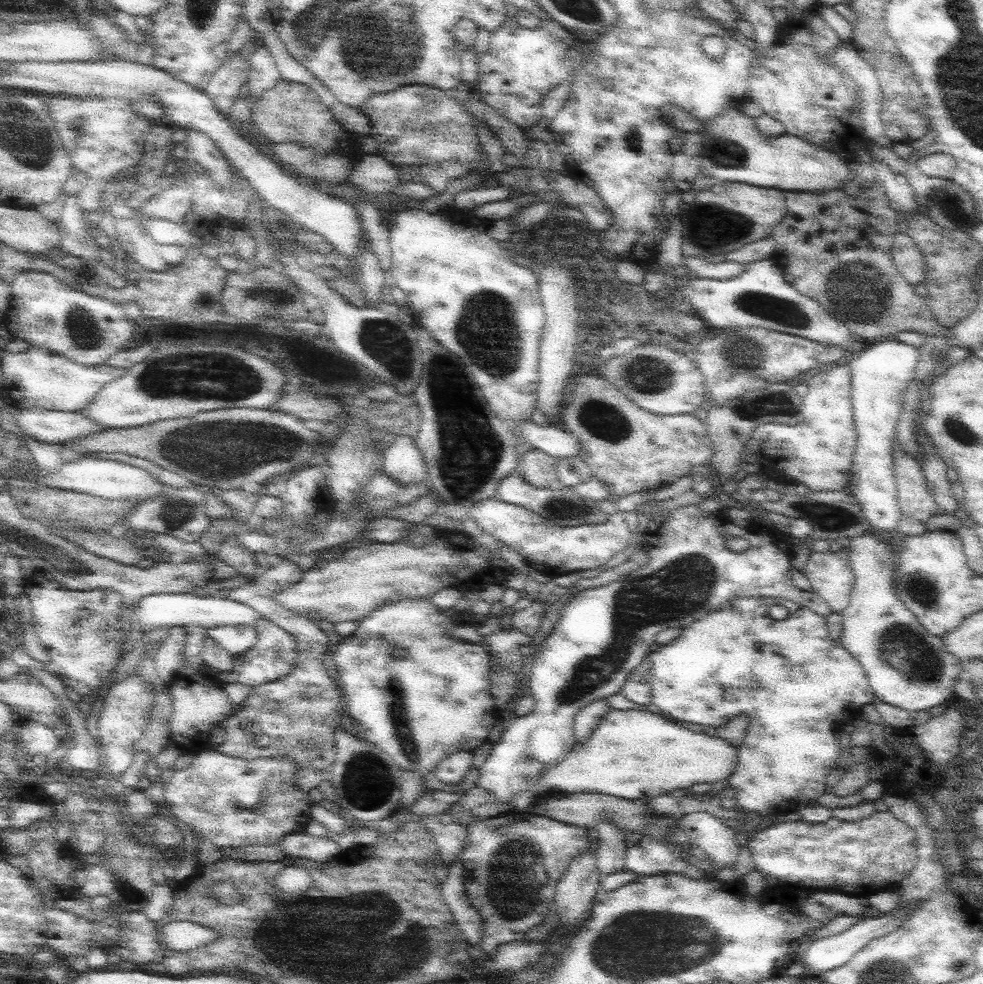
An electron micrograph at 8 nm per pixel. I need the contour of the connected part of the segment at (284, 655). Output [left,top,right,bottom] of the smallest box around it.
[232,617,298,686]

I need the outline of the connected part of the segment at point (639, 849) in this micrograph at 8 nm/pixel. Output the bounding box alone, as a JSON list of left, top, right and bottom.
[626,836,705,879]

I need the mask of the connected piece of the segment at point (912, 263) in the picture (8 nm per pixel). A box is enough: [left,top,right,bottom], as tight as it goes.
[892,233,927,286]

